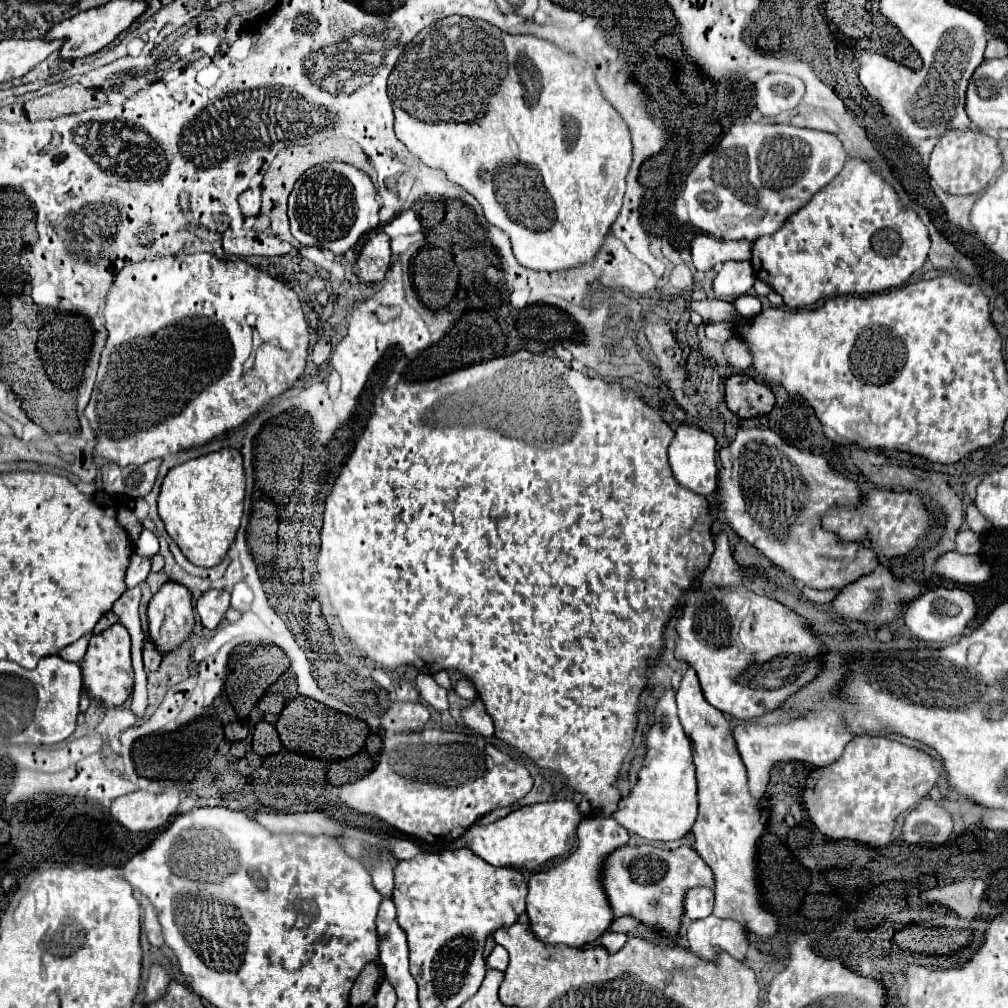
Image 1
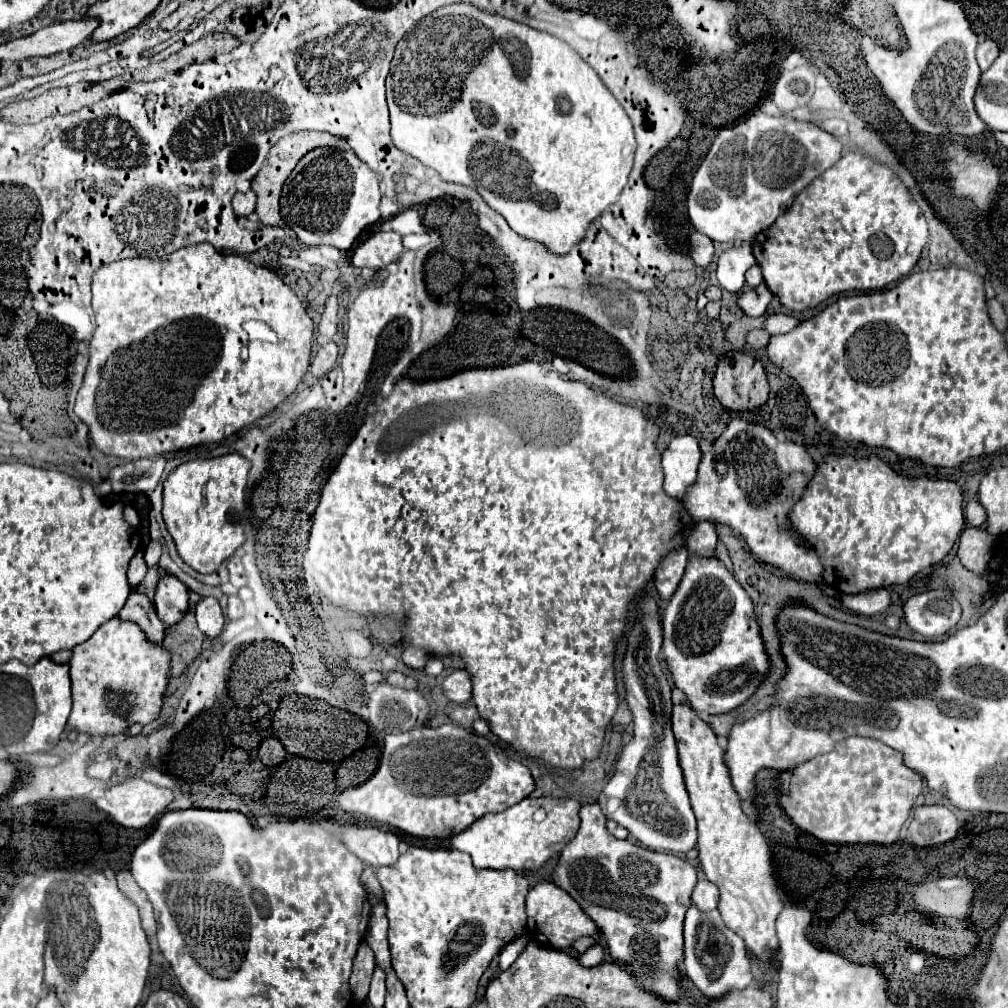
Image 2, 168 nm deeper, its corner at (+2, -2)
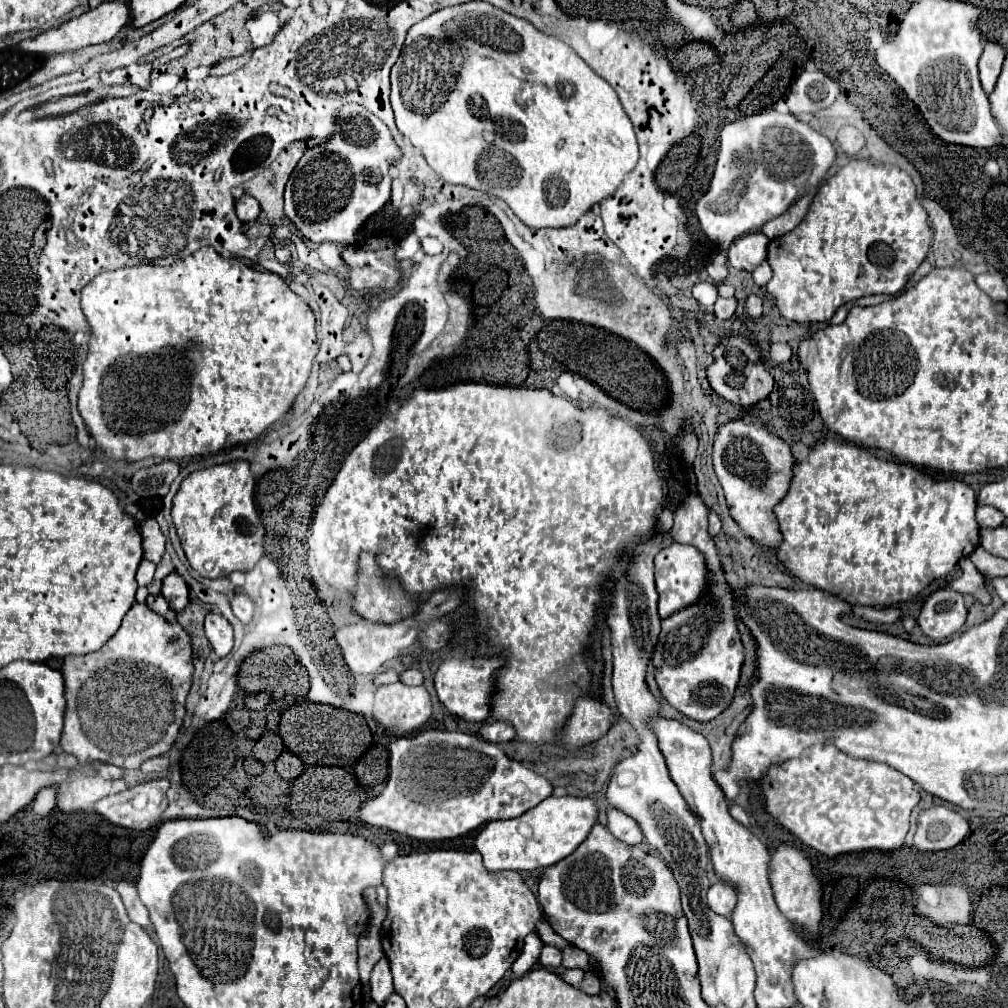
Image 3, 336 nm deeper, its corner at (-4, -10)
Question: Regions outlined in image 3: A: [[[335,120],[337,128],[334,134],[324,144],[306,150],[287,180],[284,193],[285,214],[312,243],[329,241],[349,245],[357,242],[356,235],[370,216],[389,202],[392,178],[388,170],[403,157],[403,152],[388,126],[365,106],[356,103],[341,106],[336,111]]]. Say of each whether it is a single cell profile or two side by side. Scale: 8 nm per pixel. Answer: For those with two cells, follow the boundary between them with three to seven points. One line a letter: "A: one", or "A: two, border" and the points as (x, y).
A: one

